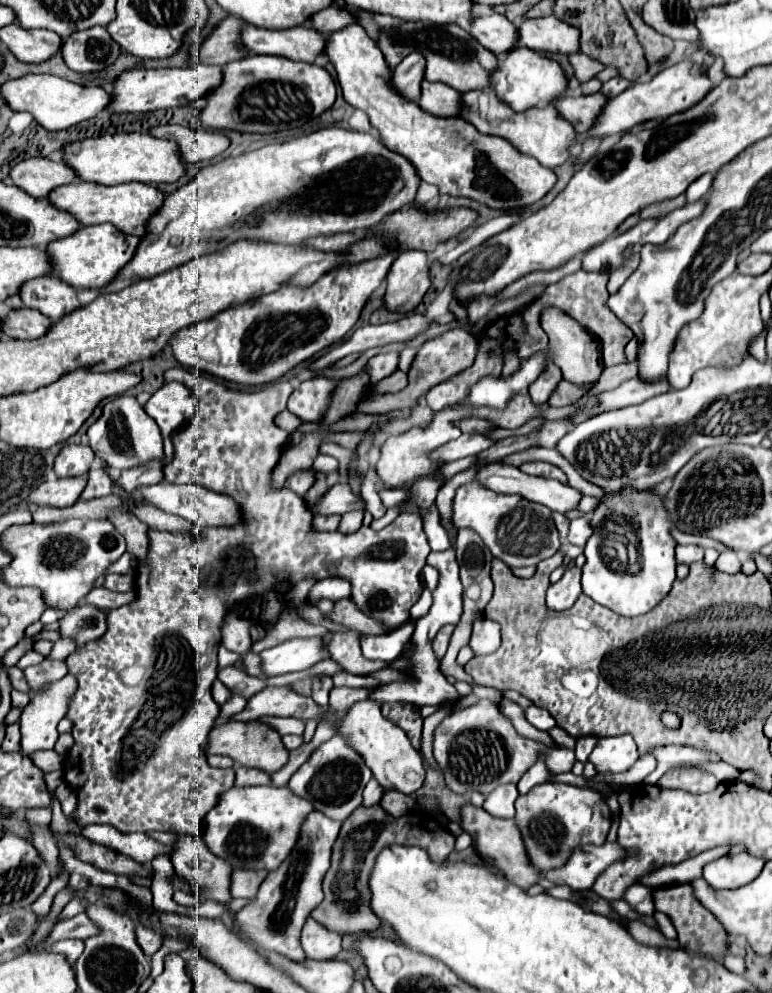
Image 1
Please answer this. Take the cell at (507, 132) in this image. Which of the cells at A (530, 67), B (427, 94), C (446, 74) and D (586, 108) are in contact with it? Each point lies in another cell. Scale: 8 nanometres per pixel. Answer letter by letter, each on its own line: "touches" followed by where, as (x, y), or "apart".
A: touches (512, 106)
B: touches (461, 105)
C: touches (476, 89)
D: touches (567, 120)

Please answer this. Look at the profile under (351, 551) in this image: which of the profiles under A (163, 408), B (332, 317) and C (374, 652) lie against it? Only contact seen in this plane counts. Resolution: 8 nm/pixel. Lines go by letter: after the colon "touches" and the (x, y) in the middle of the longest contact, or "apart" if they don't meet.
A: touches (193, 400)
B: touches (260, 387)
C: touches (399, 626)

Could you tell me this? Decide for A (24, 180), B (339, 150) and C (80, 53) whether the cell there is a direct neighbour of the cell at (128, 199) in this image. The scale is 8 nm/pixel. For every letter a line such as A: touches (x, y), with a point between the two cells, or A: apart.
A: touches (62, 185)
B: touches (152, 216)
C: apart

